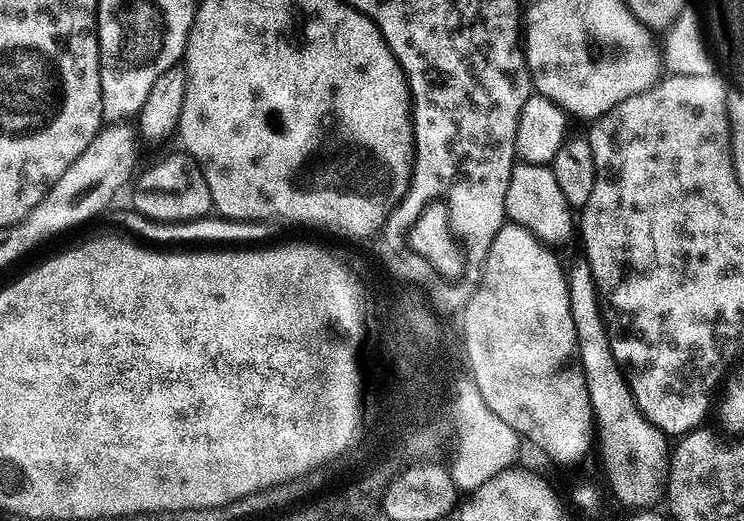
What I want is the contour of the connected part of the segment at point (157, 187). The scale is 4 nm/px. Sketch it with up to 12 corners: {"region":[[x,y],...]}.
{"region":[[176,151],[143,170],[131,207],[158,222],[207,217],[196,160]]}

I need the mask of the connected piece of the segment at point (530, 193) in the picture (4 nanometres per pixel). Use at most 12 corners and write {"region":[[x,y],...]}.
{"region":[[520,162],[504,214],[545,246],[573,239],[574,209],[547,164]]}

